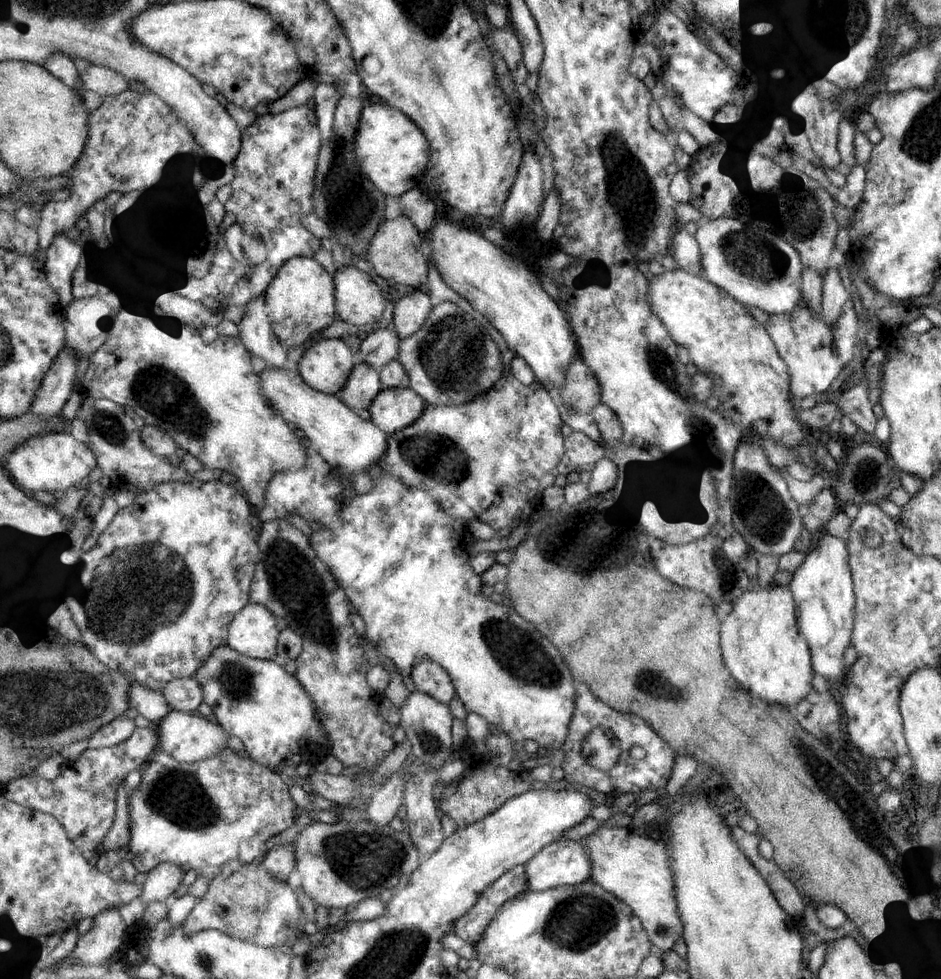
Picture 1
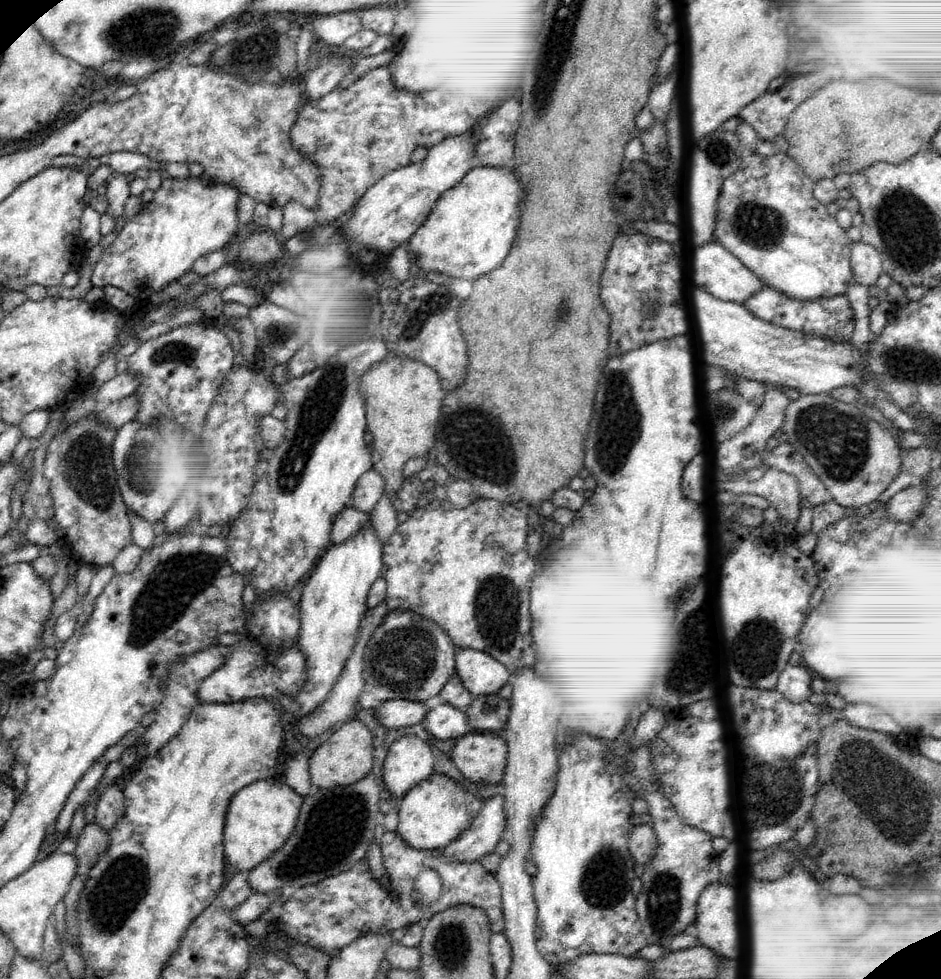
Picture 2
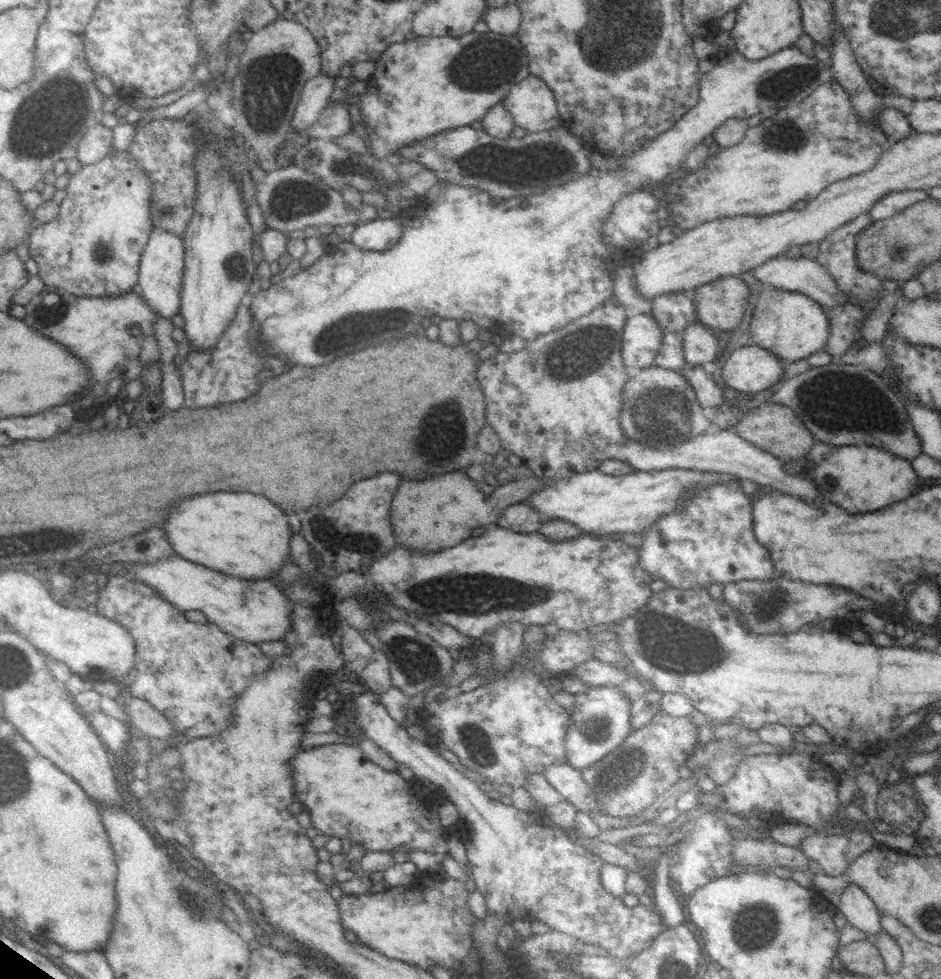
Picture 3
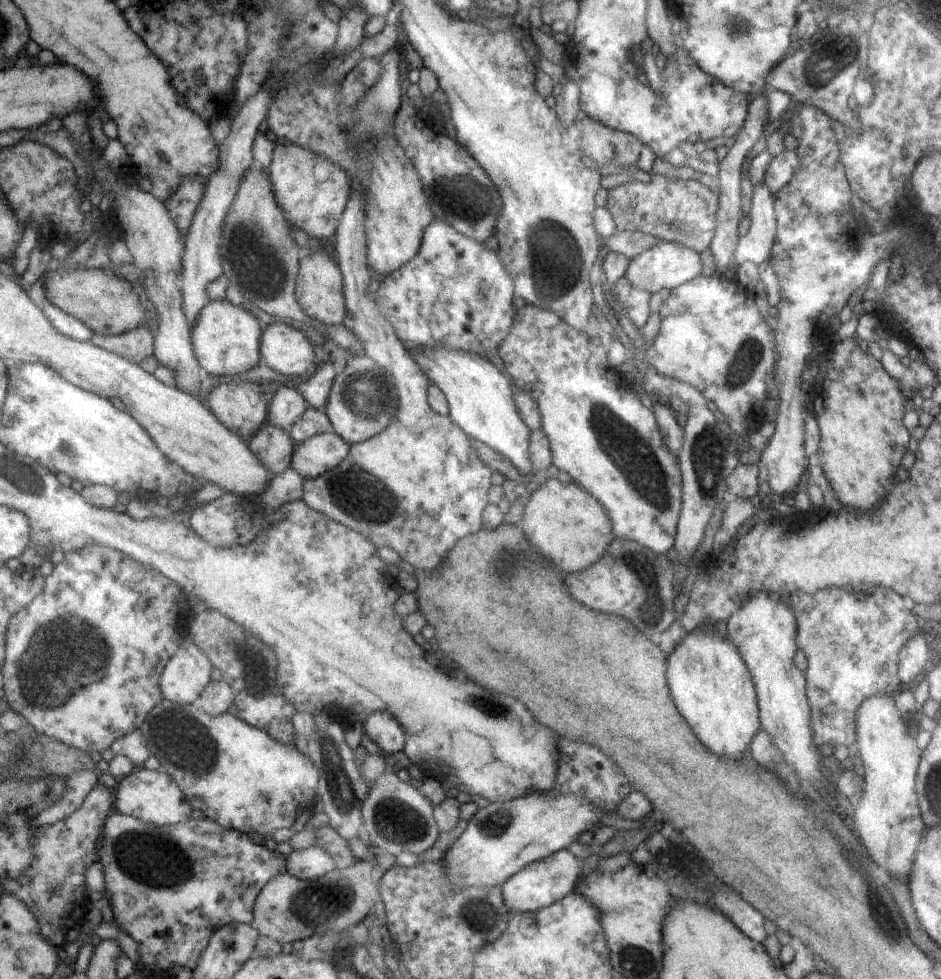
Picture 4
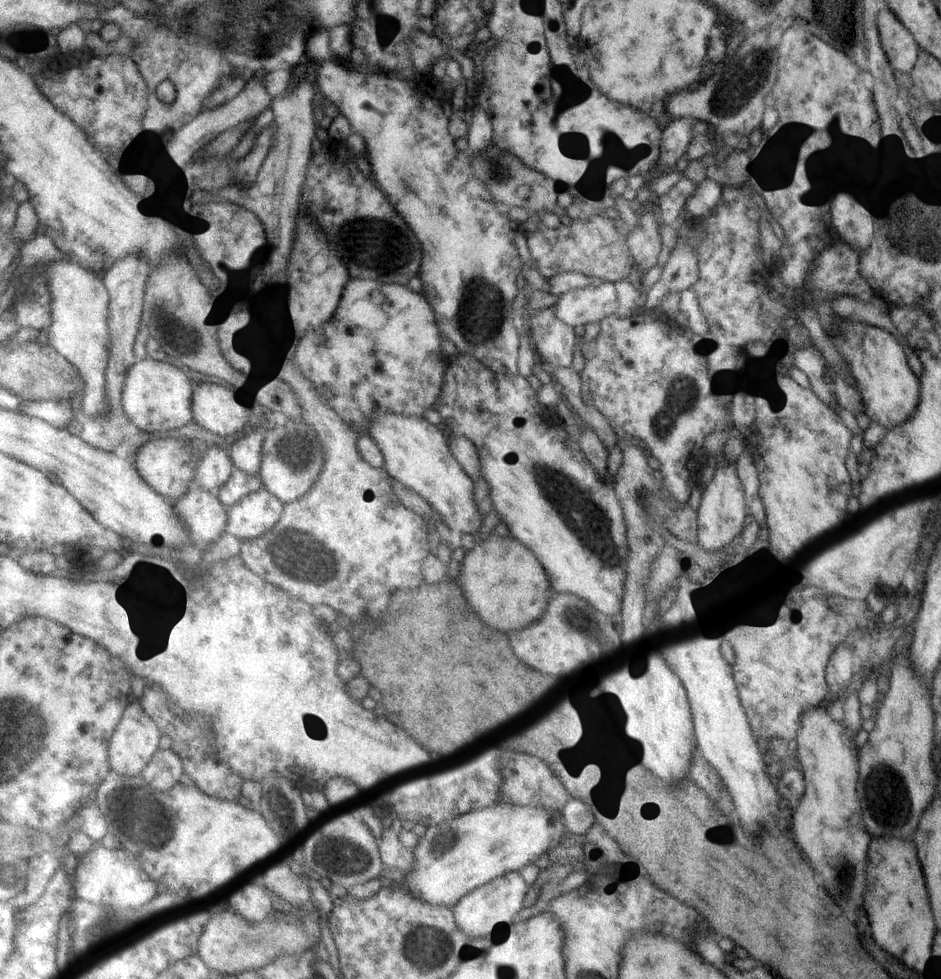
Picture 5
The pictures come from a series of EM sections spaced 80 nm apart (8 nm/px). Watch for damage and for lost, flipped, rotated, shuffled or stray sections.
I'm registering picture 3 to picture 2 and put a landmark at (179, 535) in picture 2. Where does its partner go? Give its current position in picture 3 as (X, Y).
(640, 666)

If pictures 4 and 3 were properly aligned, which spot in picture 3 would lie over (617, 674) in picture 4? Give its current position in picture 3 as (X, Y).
(290, 460)

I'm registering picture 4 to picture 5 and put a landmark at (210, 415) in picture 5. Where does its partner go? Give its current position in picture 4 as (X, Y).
(284, 358)

